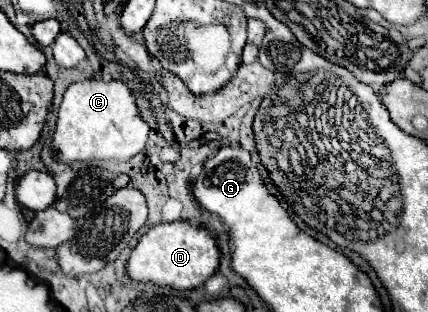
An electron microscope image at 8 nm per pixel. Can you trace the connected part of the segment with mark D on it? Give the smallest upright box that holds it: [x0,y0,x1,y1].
[126,221,220,291]

